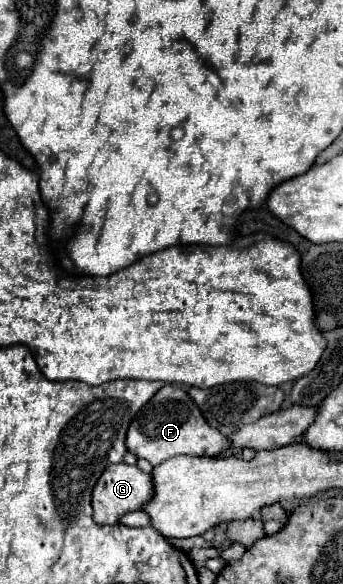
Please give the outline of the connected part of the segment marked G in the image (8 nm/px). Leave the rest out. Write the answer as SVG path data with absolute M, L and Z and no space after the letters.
M127 463L107 465L107 469L103 471L93 489L93 511L95 511L93 519L97 525L115 525L119 517L125 515L127 511L143 509L151 493L153 493L151 477L149 473L143 473L137 465L127 465Z

